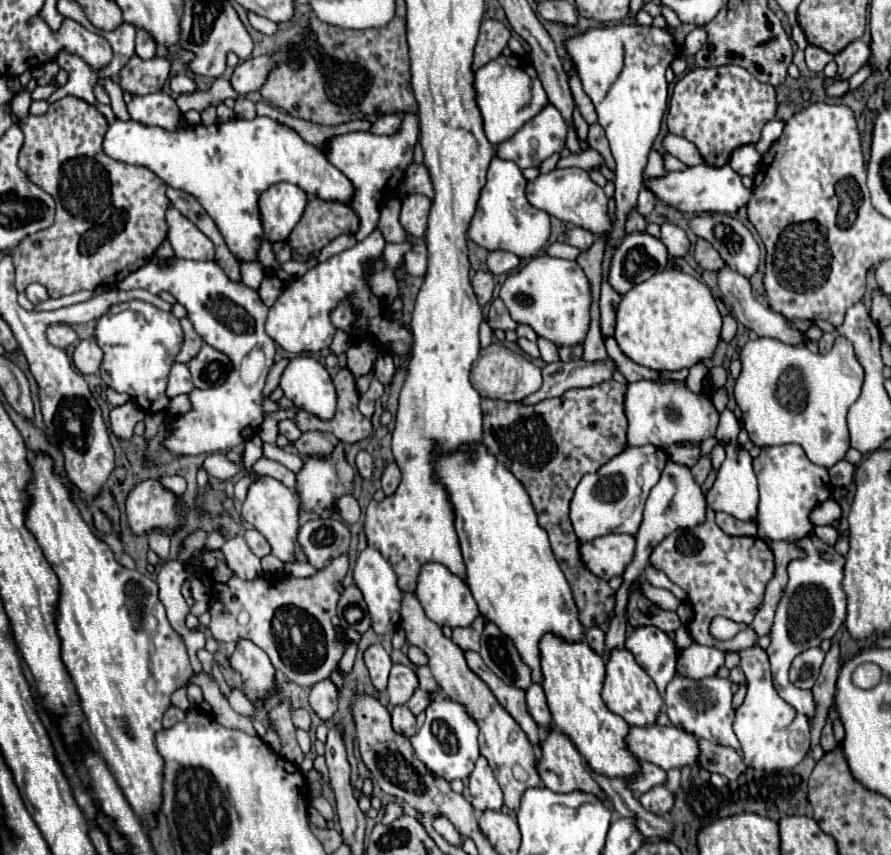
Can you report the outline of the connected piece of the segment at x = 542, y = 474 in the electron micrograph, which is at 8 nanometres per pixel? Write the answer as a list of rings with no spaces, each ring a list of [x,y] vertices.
[[[608,380],[590,388],[568,390],[560,398],[542,400],[530,408],[522,402],[482,400],[484,444],[488,452],[502,462],[530,494],[538,524],[548,532],[552,552],[572,586],[584,628],[600,626],[612,618],[616,592],[606,580],[588,572],[582,562],[580,542],[568,518],[570,500],[584,474],[596,472],[602,464],[626,448],[624,394],[624,384]]]

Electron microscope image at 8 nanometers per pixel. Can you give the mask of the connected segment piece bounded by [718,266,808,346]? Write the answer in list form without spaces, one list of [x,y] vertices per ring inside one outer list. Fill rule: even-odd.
[[[724,266],[724,268],[718,272],[718,284],[720,284],[720,292],[722,292],[722,296],[724,296],[726,300],[732,302],[730,306],[732,306],[732,312],[734,312],[736,320],[738,320],[740,324],[744,324],[748,330],[756,332],[758,336],[774,338],[774,340],[780,340],[780,342],[784,342],[784,344],[792,344],[792,346],[798,346],[798,344],[806,344],[806,342],[808,342],[806,334],[800,332],[798,328],[794,328],[790,320],[786,320],[782,314],[778,314],[778,312],[774,312],[774,310],[762,306],[760,302],[756,302],[756,298],[752,296],[750,282],[748,282],[748,278],[744,278],[742,274],[738,274],[738,272],[730,270],[728,266]]]

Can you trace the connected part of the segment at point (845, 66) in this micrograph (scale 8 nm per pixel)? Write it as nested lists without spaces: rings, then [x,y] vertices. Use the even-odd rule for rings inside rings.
[[[854,40],[850,46],[846,46],[836,54],[834,60],[838,64],[838,72],[834,78],[826,78],[824,86],[830,86],[836,80],[848,80],[850,76],[854,76],[868,62],[868,56],[870,56],[870,46],[862,40]]]

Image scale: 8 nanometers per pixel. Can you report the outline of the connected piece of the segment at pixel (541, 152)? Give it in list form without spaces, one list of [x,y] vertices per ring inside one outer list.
[[[548,104],[542,114],[534,116],[514,138],[508,138],[498,146],[500,158],[510,158],[518,164],[518,168],[540,166],[546,158],[560,152],[566,142],[568,124],[564,122],[562,114]]]

